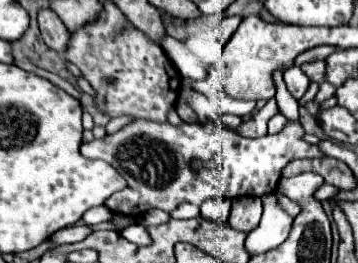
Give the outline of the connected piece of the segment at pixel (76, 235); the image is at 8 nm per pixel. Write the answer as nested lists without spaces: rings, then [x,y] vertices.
[[[75,224],[75,226],[69,226],[69,228],[63,228],[63,230],[55,232],[55,234],[49,238],[49,242],[51,242],[53,246],[73,244],[73,242],[81,242],[81,240],[85,240],[91,232],[93,232],[93,230],[91,230],[89,226],[85,226],[85,224],[81,224],[81,226]]]

